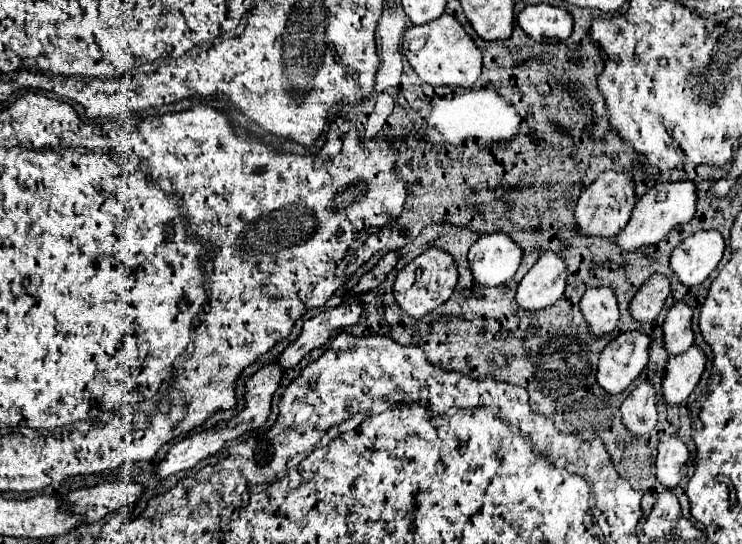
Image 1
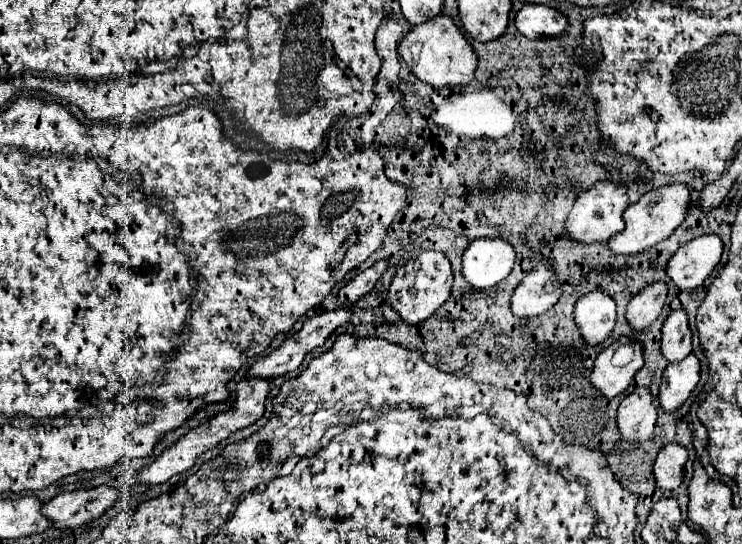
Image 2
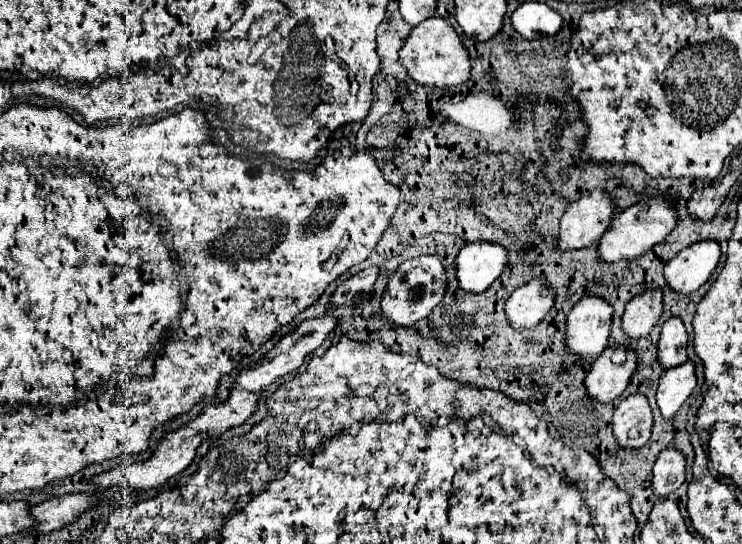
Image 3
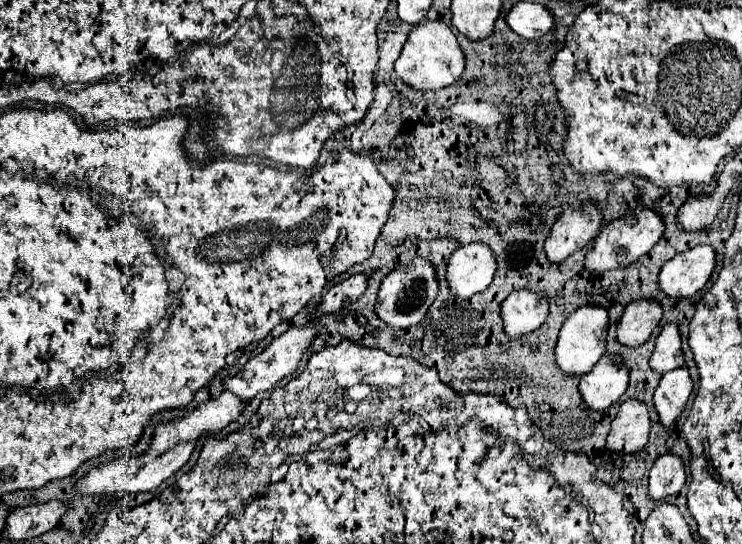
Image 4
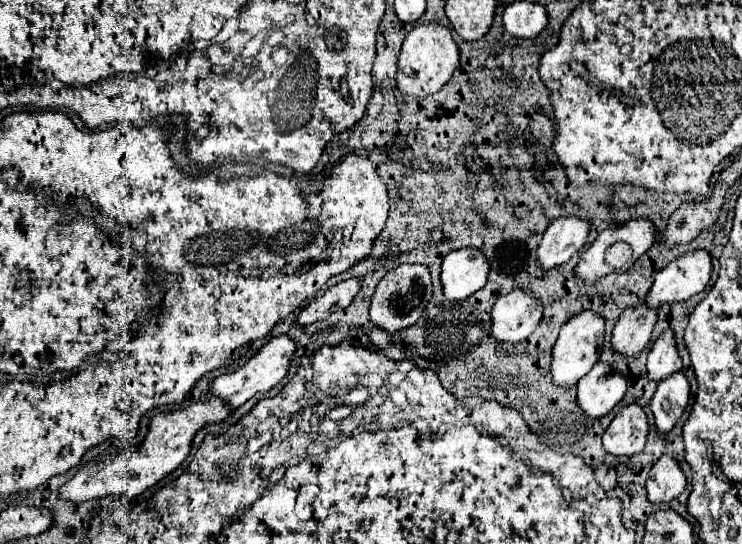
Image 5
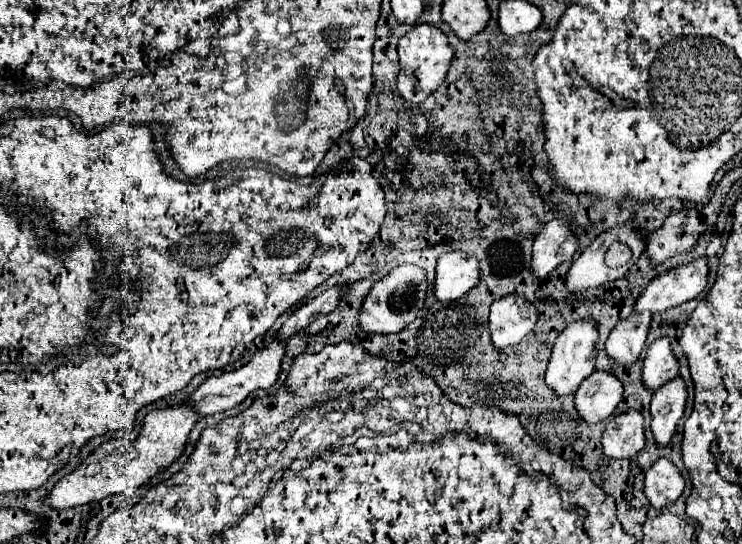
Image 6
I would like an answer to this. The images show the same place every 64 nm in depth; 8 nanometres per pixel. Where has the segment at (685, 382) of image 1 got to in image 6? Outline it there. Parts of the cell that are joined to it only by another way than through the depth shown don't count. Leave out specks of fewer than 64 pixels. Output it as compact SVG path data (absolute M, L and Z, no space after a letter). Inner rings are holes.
M676 376L672 382L664 384L660 390L654 392L650 402L652 412L652 434L656 444L666 446L674 432L676 422L682 418L686 406L686 388L680 376Z

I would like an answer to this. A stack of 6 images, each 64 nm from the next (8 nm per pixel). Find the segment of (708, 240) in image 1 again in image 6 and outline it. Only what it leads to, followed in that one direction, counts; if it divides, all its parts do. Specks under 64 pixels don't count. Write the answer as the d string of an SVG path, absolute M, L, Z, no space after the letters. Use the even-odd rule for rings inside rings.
M698 258L692 264L676 266L664 274L658 274L648 288L638 296L634 312L664 312L694 300L708 282L706 258Z

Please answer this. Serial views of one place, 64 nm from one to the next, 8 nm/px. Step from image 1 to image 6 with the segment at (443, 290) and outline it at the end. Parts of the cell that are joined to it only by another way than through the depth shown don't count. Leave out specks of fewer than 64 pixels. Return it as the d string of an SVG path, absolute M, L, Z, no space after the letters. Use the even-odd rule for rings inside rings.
M414 264L398 266L370 288L368 296L364 298L358 310L358 324L366 334L396 334L416 318L418 310L424 306L424 298L426 298L424 270Z

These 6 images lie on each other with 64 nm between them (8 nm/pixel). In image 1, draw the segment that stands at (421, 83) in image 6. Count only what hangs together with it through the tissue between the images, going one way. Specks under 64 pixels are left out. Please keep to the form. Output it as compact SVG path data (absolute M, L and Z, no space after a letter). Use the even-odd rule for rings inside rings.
M442 14L440 18L420 24L420 26L410 26L404 32L402 48L410 66L416 70L416 74L432 86L448 84L448 86L468 88L480 76L482 52L476 48L472 38L464 32L458 20L452 18L450 14Z

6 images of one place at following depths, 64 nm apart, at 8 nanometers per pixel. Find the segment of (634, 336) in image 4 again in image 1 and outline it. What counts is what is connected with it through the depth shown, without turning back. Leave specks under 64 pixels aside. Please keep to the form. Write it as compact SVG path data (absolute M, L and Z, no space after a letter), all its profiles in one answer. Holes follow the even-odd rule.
M654 274L644 282L644 286L636 292L630 302L630 314L638 322L650 324L660 314L666 298L670 294L670 280L664 274Z

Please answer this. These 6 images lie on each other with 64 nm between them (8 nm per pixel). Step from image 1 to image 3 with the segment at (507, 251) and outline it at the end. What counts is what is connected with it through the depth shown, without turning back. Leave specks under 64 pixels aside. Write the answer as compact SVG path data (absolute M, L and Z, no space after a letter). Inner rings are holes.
M492 242L466 244L456 256L456 280L460 290L470 294L484 292L504 270L504 248Z

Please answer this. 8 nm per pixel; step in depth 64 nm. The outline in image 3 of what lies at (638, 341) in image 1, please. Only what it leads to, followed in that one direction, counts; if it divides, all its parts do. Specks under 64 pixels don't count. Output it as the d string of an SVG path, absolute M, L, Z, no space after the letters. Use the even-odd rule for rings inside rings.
M608 346L604 354L596 358L584 380L588 396L600 404L616 400L628 388L634 368L636 368L636 354L632 350L626 350L622 346L620 348ZM616 352L626 352L626 360L616 364L614 362Z

